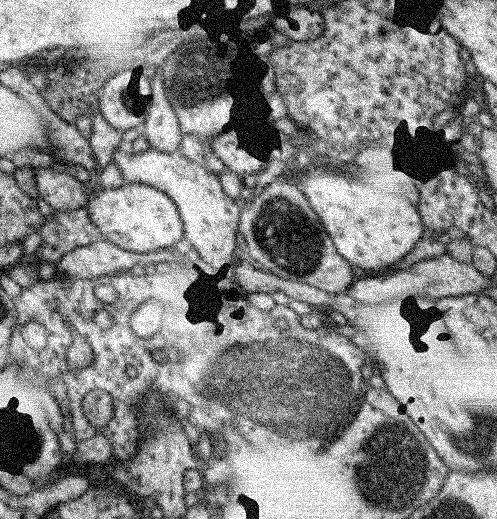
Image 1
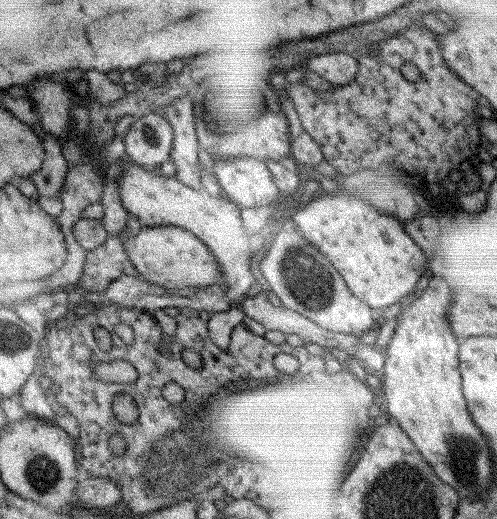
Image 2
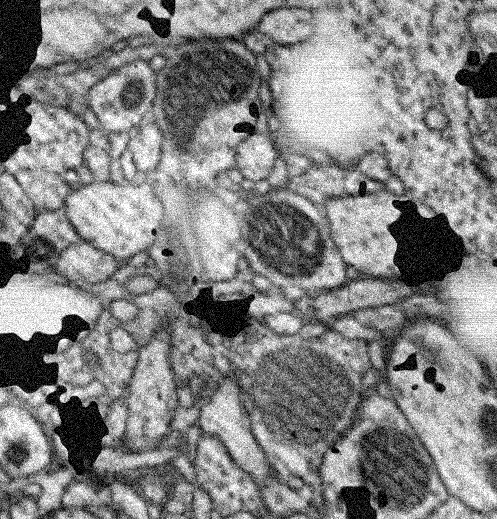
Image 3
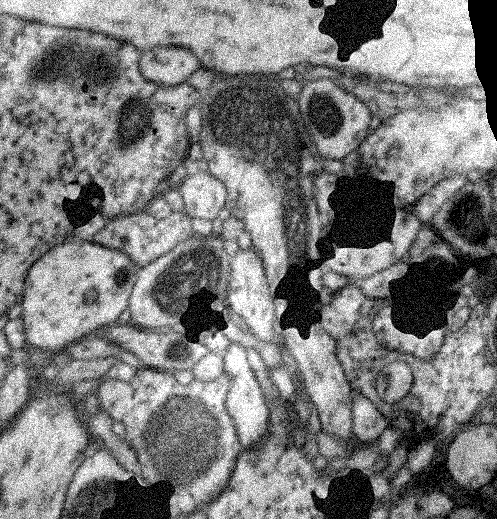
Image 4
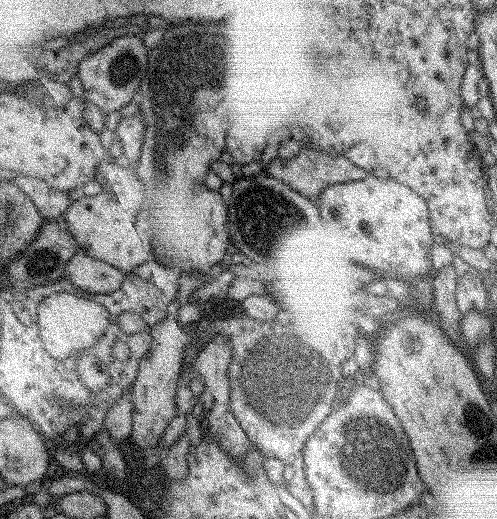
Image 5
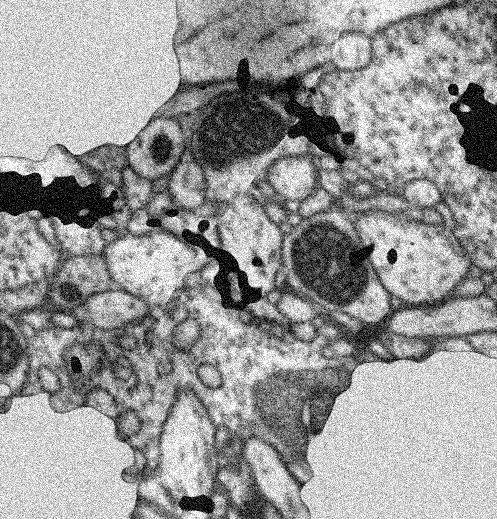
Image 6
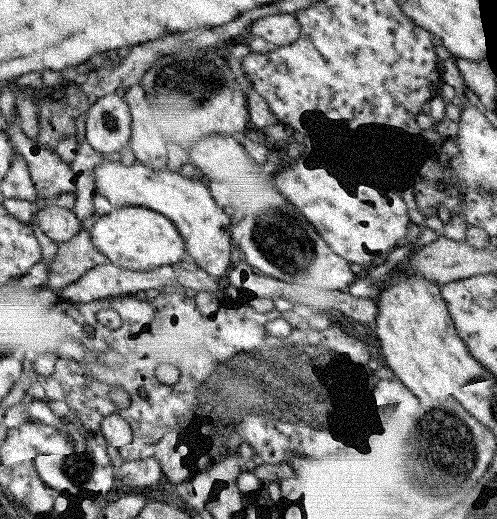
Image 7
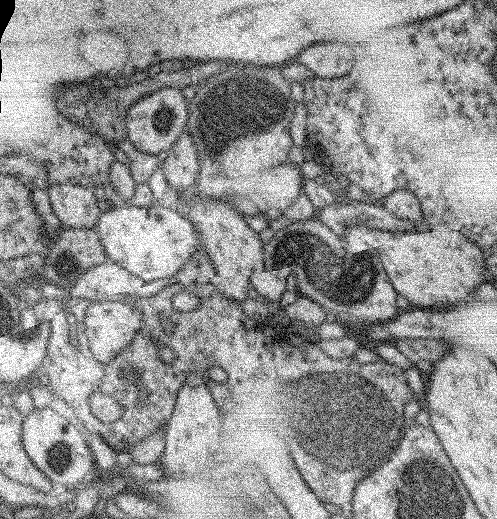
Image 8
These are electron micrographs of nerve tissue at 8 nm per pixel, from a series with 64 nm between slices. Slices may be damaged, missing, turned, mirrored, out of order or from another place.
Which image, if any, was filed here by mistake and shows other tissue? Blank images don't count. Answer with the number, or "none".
none

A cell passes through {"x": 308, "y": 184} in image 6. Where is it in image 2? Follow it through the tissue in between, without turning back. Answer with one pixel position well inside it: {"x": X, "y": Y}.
{"x": 248, "y": 180}

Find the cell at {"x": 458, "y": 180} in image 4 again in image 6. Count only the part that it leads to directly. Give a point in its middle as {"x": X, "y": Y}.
{"x": 84, "y": 237}

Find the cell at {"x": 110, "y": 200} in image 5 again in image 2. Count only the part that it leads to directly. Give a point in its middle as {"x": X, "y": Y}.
{"x": 170, "y": 257}

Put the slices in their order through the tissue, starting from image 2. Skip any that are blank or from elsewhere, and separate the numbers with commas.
2, 7, 1, 6, 8, 3, 5, 4

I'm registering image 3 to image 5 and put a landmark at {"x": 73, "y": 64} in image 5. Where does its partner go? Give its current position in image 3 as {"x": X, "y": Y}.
{"x": 82, "y": 88}

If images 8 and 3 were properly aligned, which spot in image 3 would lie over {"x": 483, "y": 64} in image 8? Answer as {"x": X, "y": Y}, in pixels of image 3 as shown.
{"x": 446, "y": 19}

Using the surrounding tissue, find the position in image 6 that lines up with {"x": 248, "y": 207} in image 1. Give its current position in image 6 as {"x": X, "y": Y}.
{"x": 291, "y": 232}

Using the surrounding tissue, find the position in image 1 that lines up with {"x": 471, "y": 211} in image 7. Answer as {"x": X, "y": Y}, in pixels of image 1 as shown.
{"x": 478, "y": 227}

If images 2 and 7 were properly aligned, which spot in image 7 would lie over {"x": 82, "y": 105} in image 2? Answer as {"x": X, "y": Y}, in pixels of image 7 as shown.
{"x": 38, "y": 100}

